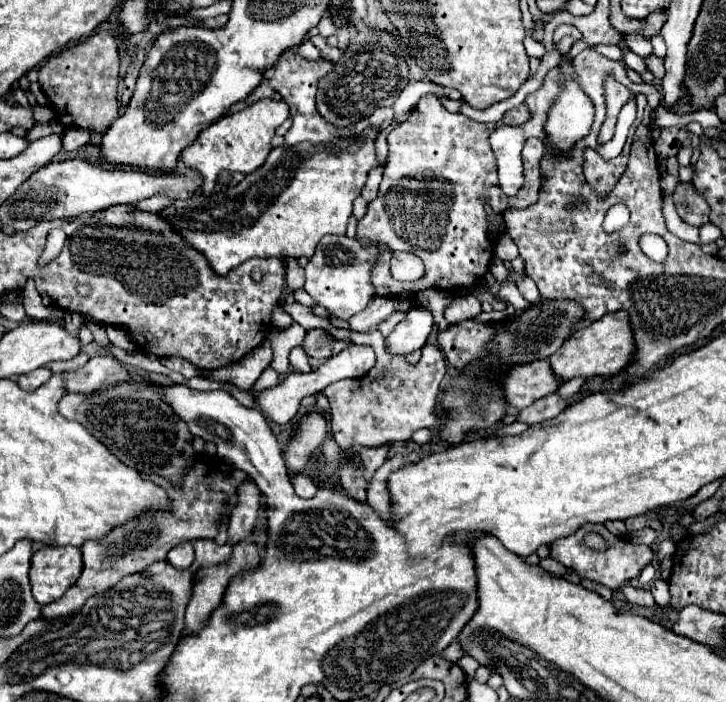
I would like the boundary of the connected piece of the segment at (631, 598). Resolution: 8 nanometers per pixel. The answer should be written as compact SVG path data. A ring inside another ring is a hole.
M624 584L622 588L622 594L626 596L628 602L632 604L638 604L638 606L648 606L648 608L654 608L656 602L654 602L654 596L650 590L644 590L644 588L634 588L632 584Z

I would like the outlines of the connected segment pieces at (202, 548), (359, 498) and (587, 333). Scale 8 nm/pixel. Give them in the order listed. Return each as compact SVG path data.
M206 538L206 540L198 540L194 542L194 562L192 562L192 572L196 574L198 568L206 568L206 566L216 566L216 564L226 564L228 558L232 556L232 548L228 546L218 546L214 544L214 540Z
M388 446L380 448L360 448L352 462L348 462L340 470L340 484L346 496L354 498L360 504L366 504L366 488L376 474L376 470L384 464L388 456Z
M618 310L572 332L572 336L552 356L548 356L548 362L554 374L562 382L568 382L572 378L614 376L620 368L624 368L624 364L628 364L628 356L632 356L632 330L628 324L628 314Z

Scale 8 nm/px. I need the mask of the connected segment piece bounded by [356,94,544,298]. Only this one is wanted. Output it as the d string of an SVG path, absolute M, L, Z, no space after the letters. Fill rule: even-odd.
M424 94L412 116L396 126L388 134L388 160L384 178L376 200L368 204L366 214L358 222L362 244L382 242L388 246L388 258L378 258L378 266L372 270L378 296L398 296L404 290L426 290L434 284L464 292L476 286L494 256L494 242L490 242L484 216L484 204L492 204L496 212L504 208L524 208L538 200L540 188L540 156L544 156L544 144L530 138L522 150L524 162L524 186L516 196L506 196L498 186L498 166L490 148L490 134L500 124L522 124L528 120L524 104L512 108L498 122L476 122L464 114L450 114L434 94ZM394 252L412 252L424 262L424 276L416 282L398 282L390 272L390 258Z

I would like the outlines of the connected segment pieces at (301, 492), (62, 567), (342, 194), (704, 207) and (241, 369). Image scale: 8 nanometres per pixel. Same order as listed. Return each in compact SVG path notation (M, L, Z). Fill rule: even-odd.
M306 474L292 476L292 486L294 486L294 490L296 490L296 494L300 498L312 498L316 494L316 490L318 490L316 482L310 476L306 476Z
M46 548L34 552L30 562L30 584L34 600L46 606L58 600L80 576L80 548Z
M366 130L360 144L350 142L340 154L334 154L332 148L316 148L312 144L300 146L280 146L270 152L266 162L252 174L248 174L240 184L228 186L226 190L212 192L204 196L194 192L186 200L174 200L172 206L164 208L160 216L176 230L176 234L200 252L212 270L218 276L226 276L236 266L244 264L250 258L312 258L316 244L328 234L346 234L346 222L352 214L352 202L360 194L366 174L378 164L374 152L374 140L378 132Z
M680 182L672 194L674 198L674 204L676 204L676 210L678 214L692 226L702 226L708 222L708 214L710 214L710 208L708 204L704 202L704 198L700 194L696 194L694 186L692 184L686 184L686 182Z
M266 340L258 348L248 352L248 356L244 356L244 360L238 360L236 364L230 364L228 368L210 372L210 378L228 380L242 390L250 390L252 384L258 380L258 376L270 362L272 362L272 348L270 348L270 342Z

